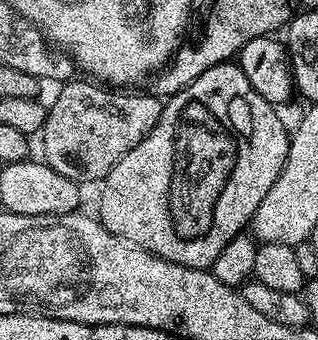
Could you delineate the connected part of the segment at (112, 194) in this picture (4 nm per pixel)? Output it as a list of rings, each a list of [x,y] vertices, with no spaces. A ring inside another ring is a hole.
[[[238,63],[218,64],[170,97],[157,126],[101,181],[97,219],[114,236],[136,244],[154,256],[190,268],[210,269],[229,241],[250,225],[262,199],[278,180],[291,145],[276,105],[270,104],[245,78]]]

